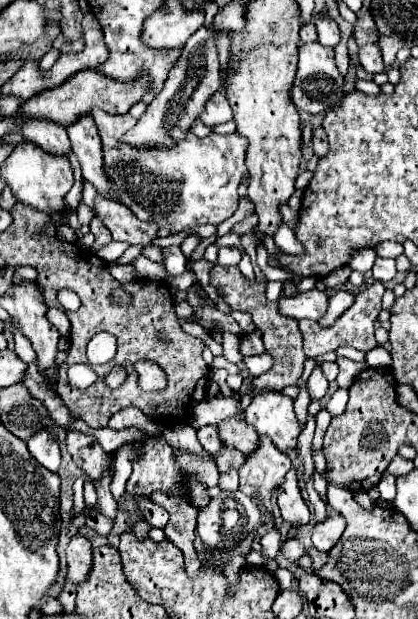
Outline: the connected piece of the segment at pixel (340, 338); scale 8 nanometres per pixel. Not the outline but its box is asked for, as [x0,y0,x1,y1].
[300,281,384,357]

